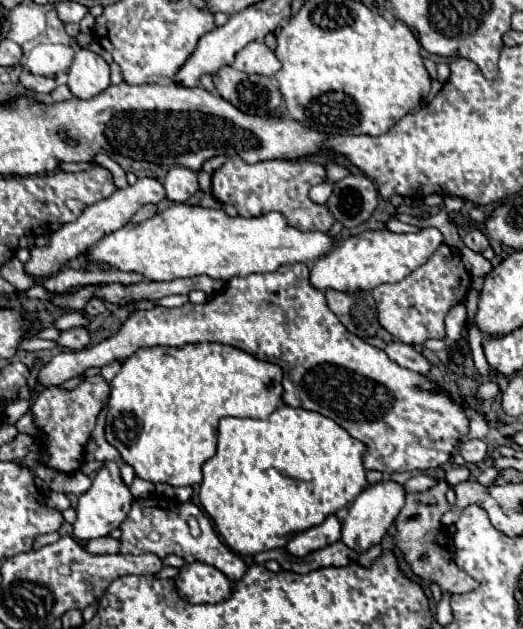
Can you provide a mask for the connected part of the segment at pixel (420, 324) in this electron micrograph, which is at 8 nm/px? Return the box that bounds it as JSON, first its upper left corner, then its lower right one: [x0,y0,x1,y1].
[372,244,472,346]

